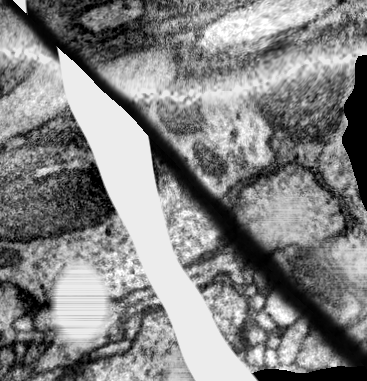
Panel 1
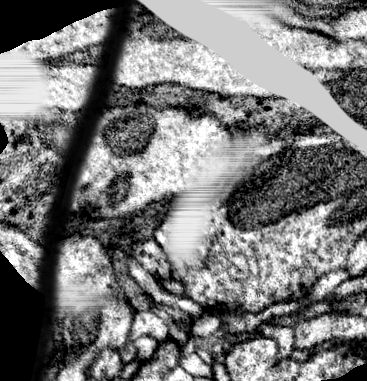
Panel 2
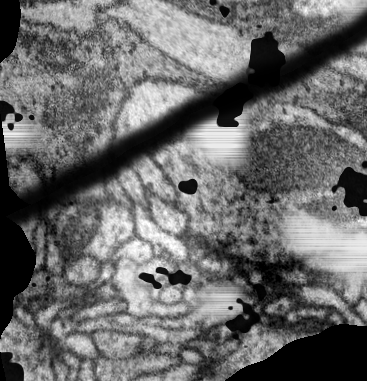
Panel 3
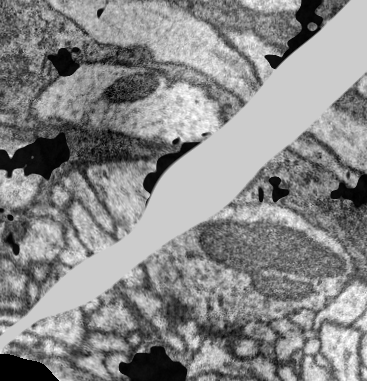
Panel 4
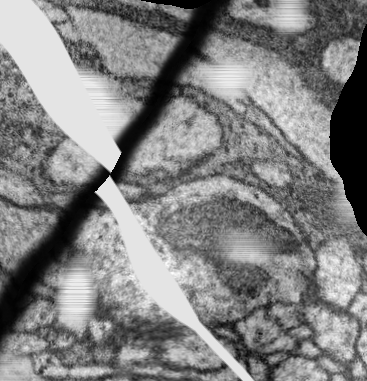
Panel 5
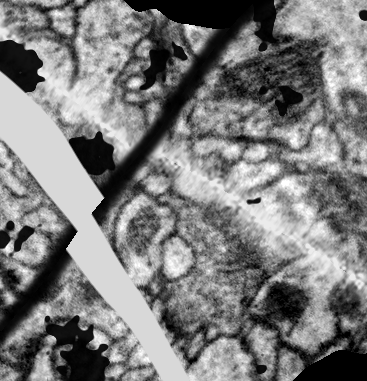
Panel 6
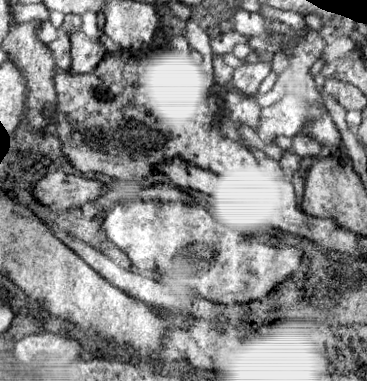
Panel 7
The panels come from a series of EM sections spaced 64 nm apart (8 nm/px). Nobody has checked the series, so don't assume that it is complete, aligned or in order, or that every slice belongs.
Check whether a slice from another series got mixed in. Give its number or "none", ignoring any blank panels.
6

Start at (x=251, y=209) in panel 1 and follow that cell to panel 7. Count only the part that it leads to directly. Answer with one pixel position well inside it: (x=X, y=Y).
(x=331, y=189)

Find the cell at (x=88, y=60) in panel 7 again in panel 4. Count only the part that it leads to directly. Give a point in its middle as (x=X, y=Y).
(x=292, y=342)

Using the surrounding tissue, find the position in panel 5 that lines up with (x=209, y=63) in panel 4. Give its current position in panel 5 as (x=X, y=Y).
(x=194, y=78)

